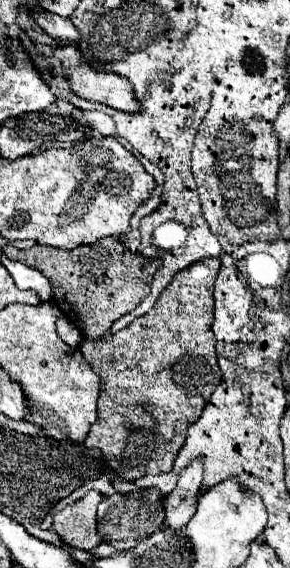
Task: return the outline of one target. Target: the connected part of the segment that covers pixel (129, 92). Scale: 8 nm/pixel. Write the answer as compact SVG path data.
M68 45L68 47L58 47L54 49L54 55L62 61L62 65L68 71L70 77L70 89L88 101L96 101L96 103L104 103L108 107L114 107L118 111L126 111L126 113L138 113L140 111L140 103L134 95L134 89L130 85L130 81L118 73L106 73L106 71L98 71L96 67L92 67L90 63L84 61L80 49L76 45Z

